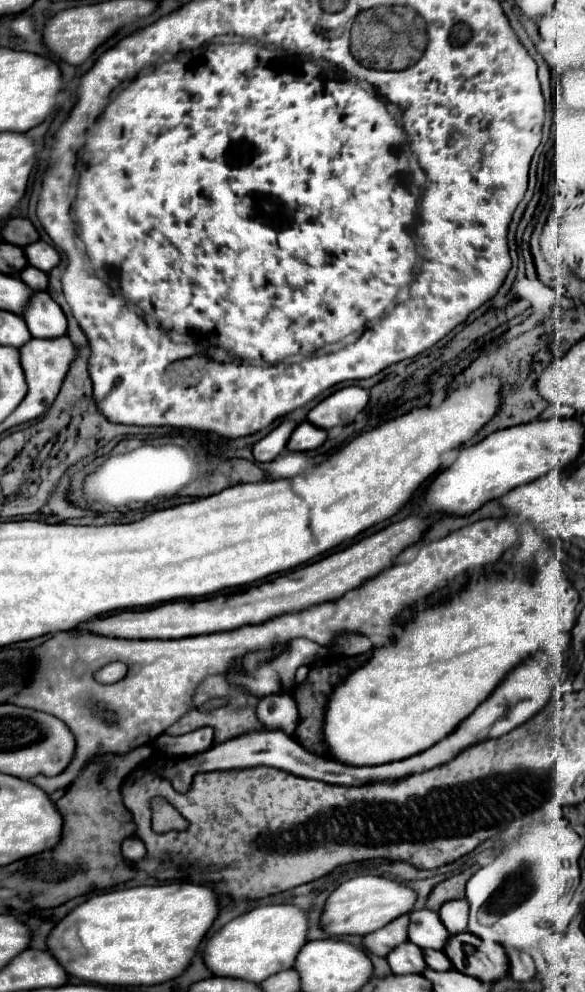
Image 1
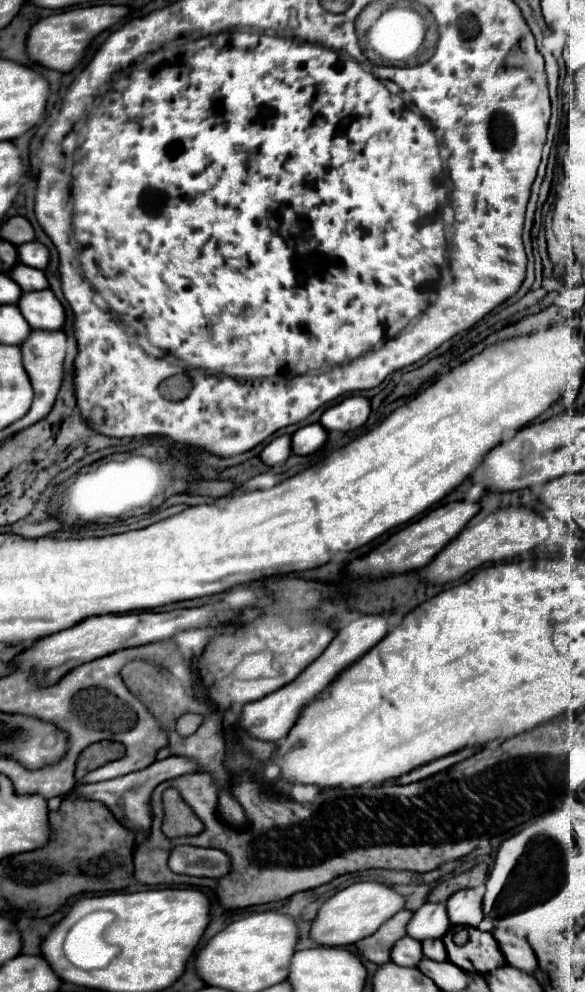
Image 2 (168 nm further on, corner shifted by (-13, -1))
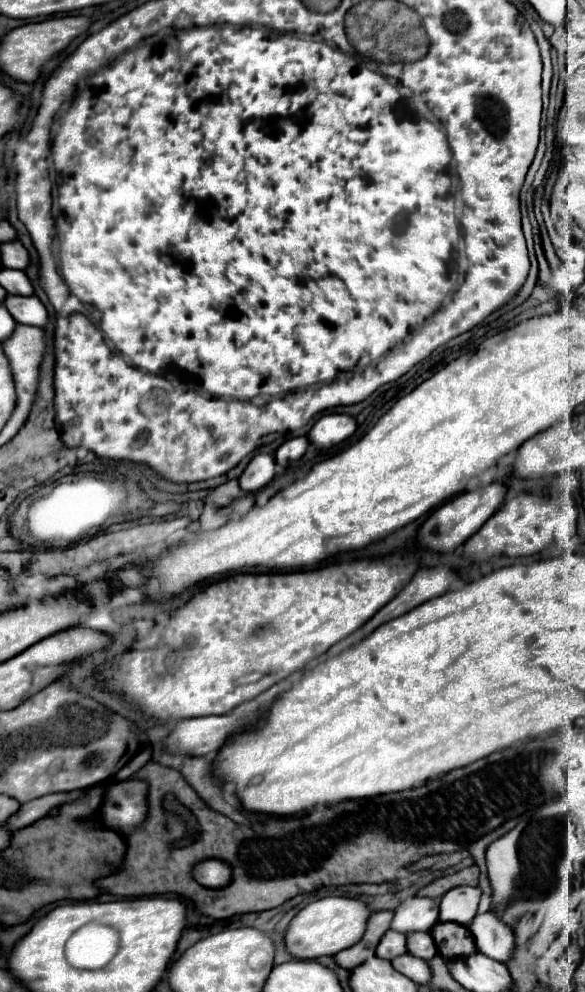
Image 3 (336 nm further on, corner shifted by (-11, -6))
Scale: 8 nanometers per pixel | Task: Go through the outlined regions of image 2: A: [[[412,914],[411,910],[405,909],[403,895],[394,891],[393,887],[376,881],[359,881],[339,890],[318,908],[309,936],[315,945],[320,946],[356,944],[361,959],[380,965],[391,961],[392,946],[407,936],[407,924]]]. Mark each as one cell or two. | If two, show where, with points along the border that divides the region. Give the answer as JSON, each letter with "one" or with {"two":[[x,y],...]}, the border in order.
{"A":{"two":[[404,909],[398,910],[373,933],[359,939],[355,943]]}}

